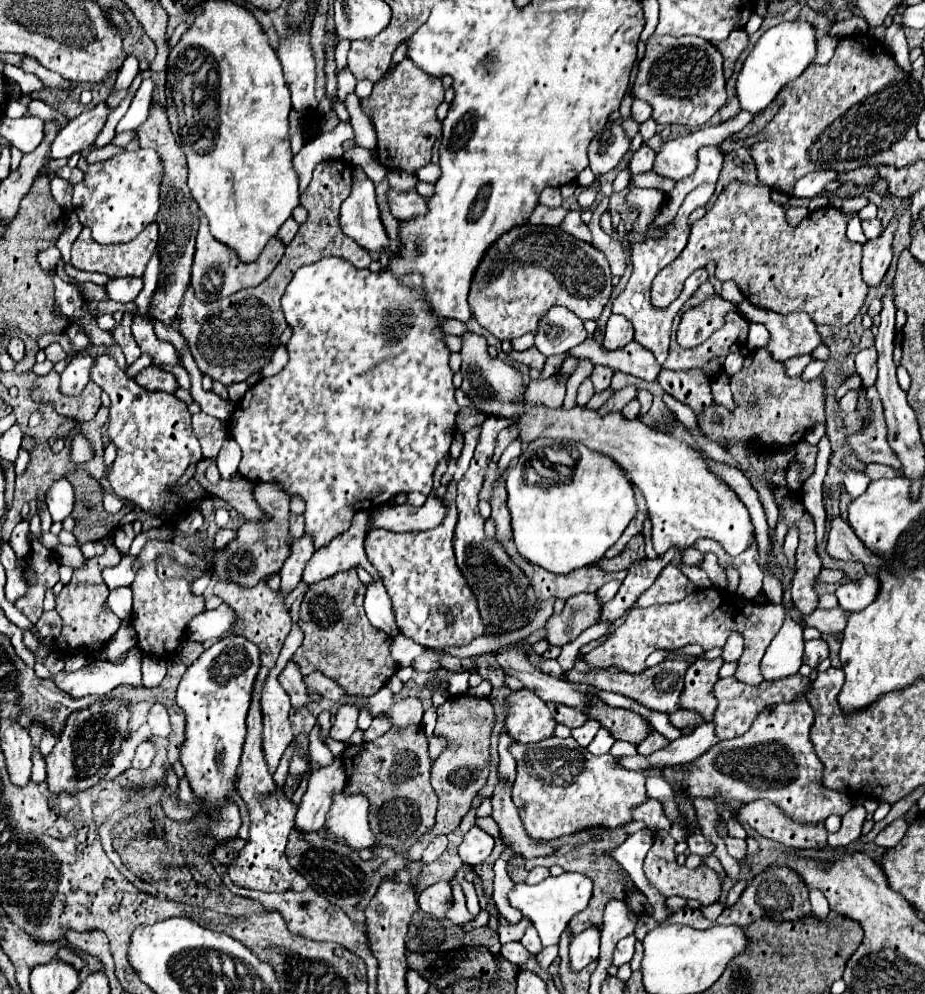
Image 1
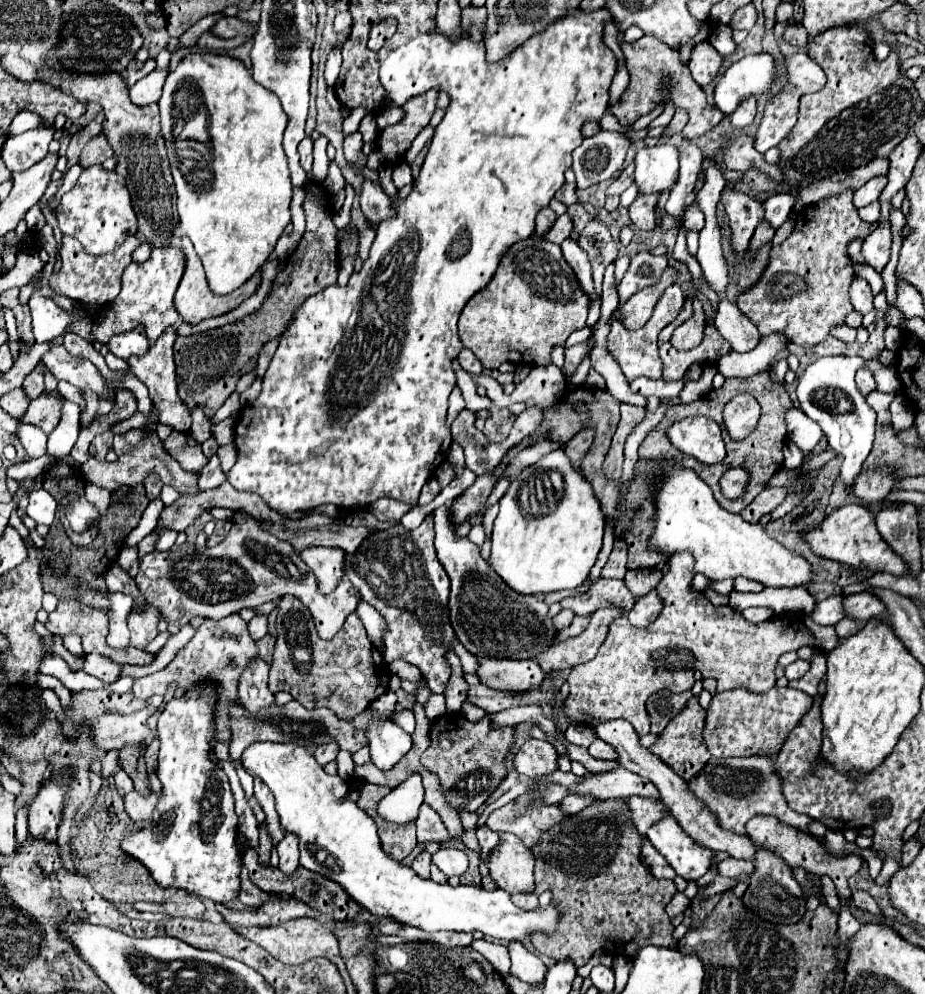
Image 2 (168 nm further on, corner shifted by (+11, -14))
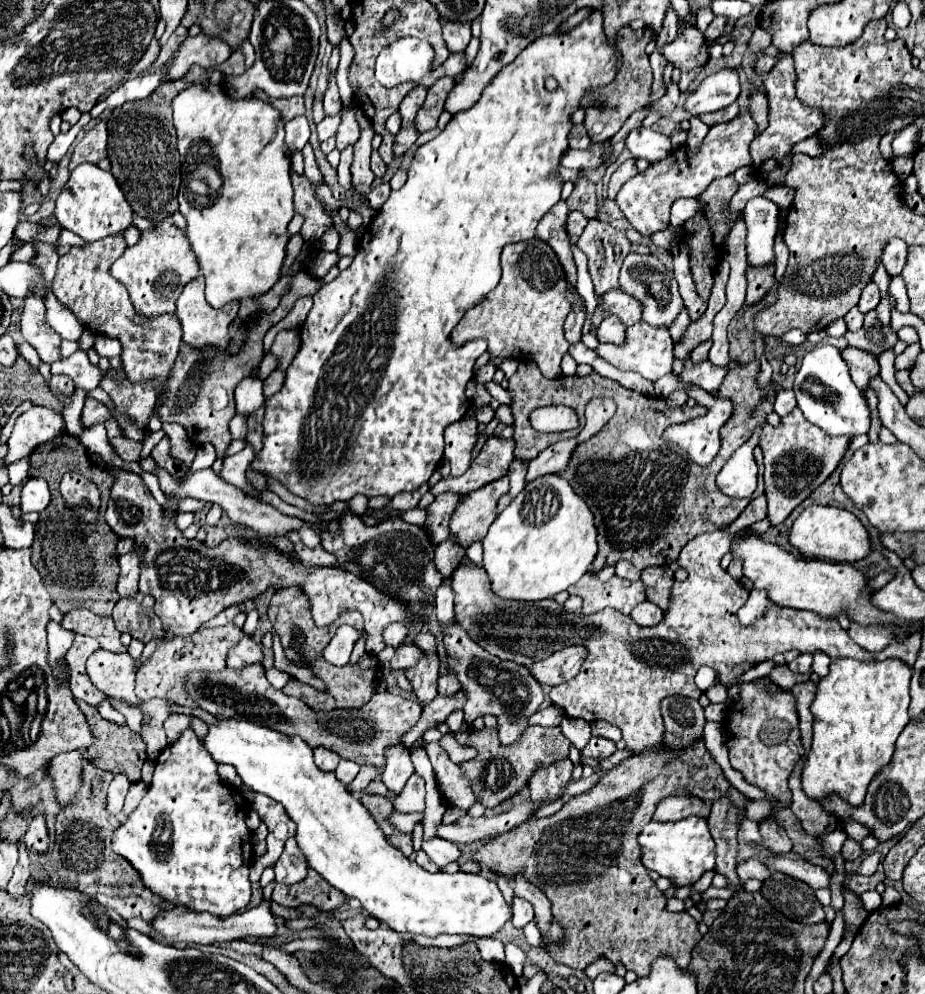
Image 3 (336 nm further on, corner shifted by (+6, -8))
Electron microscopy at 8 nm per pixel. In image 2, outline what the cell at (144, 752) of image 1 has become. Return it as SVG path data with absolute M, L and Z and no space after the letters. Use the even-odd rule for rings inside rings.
M120 770L120 772L116 772L114 774L114 782L116 782L116 786L118 786L118 792L124 796L126 792L130 792L130 790L134 790L134 784L132 784L132 778L124 772L124 770Z

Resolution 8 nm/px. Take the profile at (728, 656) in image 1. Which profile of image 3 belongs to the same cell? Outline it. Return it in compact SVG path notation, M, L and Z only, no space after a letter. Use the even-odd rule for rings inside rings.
M717 682L717 686L709 688L709 692L705 692L705 694L707 694L707 698L709 698L711 704L717 704L717 702L725 702L727 700L727 688L723 688L721 682Z

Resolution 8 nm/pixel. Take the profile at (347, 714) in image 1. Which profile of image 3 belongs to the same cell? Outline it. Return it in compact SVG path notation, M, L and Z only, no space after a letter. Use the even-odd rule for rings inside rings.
M315 748L313 750L313 756L315 756L315 764L323 770L323 772L333 772L339 764L339 756L327 748Z

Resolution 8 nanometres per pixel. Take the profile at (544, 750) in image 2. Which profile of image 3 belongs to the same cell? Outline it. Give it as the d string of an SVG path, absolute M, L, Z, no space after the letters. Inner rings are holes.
M569 758L537 770L533 774L533 778L529 780L529 792L531 792L531 800L539 800L539 802L553 802L559 798L559 792L563 792L563 788L567 788L567 784L571 782L571 772L573 772L573 764Z

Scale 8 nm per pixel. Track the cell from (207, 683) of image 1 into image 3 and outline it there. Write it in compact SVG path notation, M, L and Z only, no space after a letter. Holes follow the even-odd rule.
M187 728L175 744L169 744L157 758L155 774L147 794L139 806L125 818L125 822L113 832L113 852L125 856L125 860L139 872L145 888L161 896L165 902L185 906L191 912L209 912L217 918L225 918L243 910L251 898L249 862L253 856L253 838L245 826L249 802L237 796L217 772L217 764L211 760L199 738Z

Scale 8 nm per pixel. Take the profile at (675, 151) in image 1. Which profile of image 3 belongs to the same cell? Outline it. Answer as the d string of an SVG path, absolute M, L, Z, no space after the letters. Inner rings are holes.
M637 128L627 134L625 148L635 158L647 158L649 162L655 162L671 154L671 140L669 136L663 136L651 128Z

